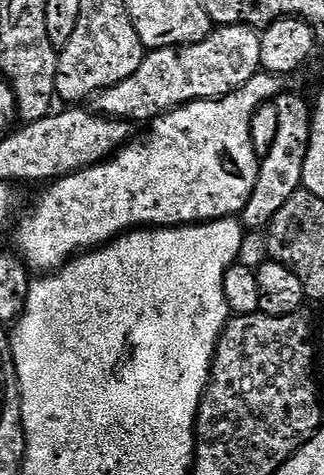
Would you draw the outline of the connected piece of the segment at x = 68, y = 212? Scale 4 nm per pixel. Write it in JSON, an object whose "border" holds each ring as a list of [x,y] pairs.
{"border":[[[260,71],[247,85],[243,85],[242,88],[234,93],[229,93],[226,97],[209,101],[191,101],[189,105],[180,105],[176,109],[171,109],[169,113],[162,114],[161,117],[153,122],[154,130],[151,131],[146,145],[127,143],[113,157],[101,161],[99,165],[89,165],[87,169],[81,169],[78,173],[70,173],[66,177],[57,178],[47,188],[51,189],[39,199],[38,206],[34,209],[34,214],[31,217],[24,218],[18,225],[18,247],[16,249],[24,258],[25,264],[30,267],[35,265],[38,269],[46,269],[42,271],[58,271],[75,255],[81,254],[83,251],[97,250],[99,247],[131,232],[135,227],[145,225],[150,227],[181,227],[183,225],[226,219],[231,215],[241,214],[246,207],[246,202],[250,200],[252,191],[256,187],[258,166],[260,164],[260,158],[252,147],[252,135],[250,134],[252,115],[263,101],[277,98],[280,92],[278,81],[279,78],[275,74]]]}

